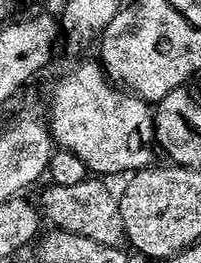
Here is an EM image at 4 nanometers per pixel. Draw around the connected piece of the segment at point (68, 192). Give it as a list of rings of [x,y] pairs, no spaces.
[[[88,178],[77,182],[77,186],[57,186],[48,183],[47,189],[37,199],[37,207],[42,219],[47,220],[60,232],[81,234],[85,238],[93,238],[93,242],[105,242],[105,246],[120,247],[124,243],[121,210],[116,193],[107,192],[102,179]]]

